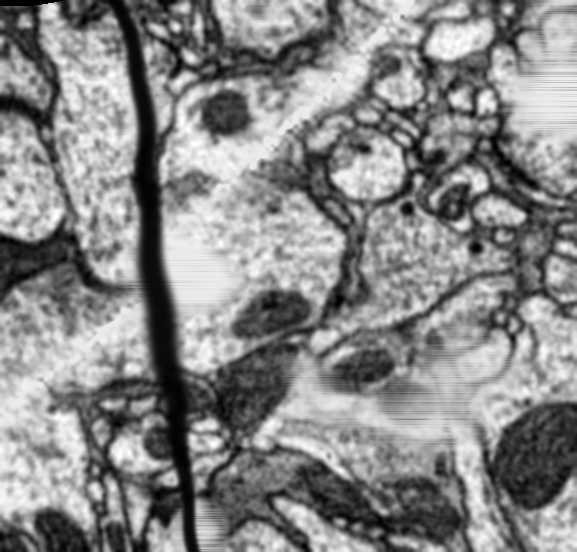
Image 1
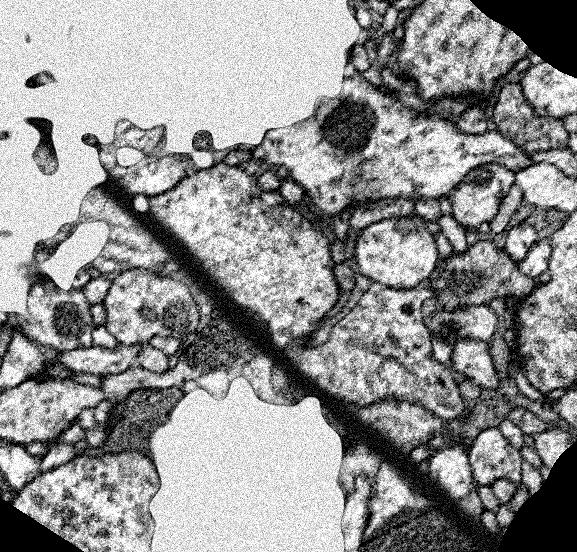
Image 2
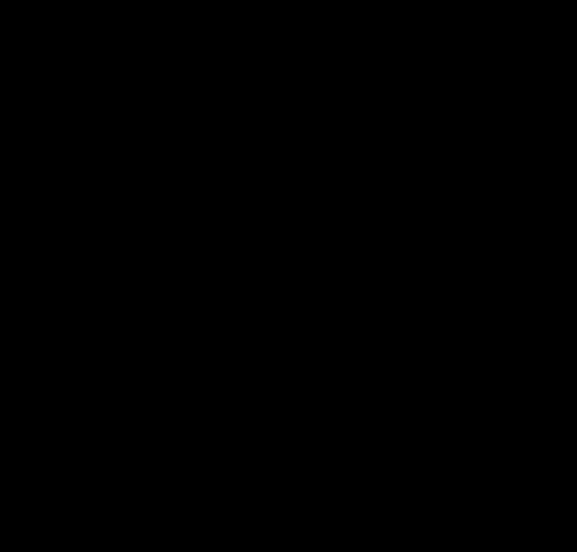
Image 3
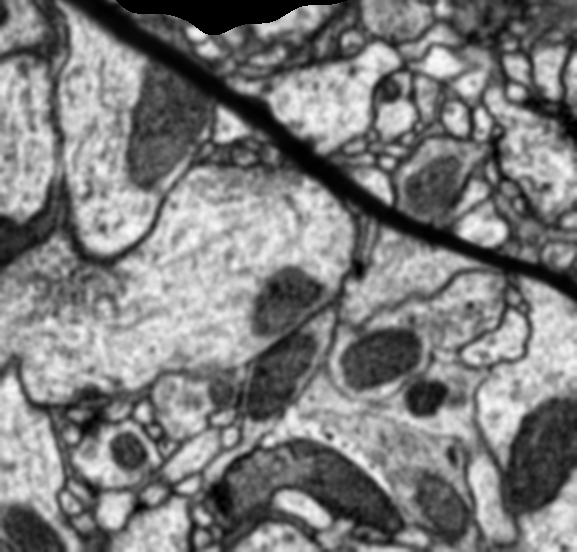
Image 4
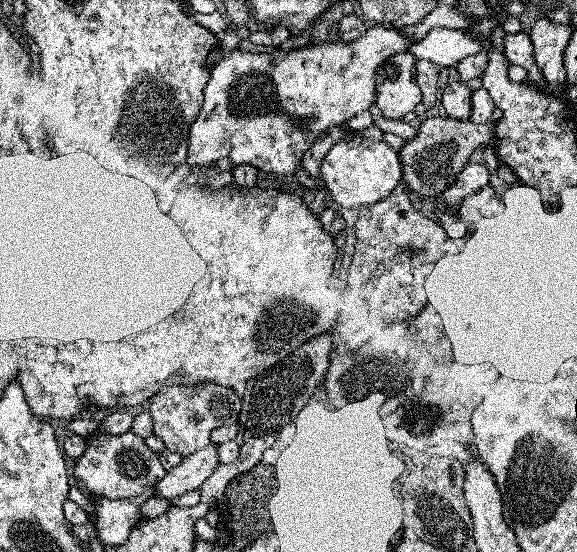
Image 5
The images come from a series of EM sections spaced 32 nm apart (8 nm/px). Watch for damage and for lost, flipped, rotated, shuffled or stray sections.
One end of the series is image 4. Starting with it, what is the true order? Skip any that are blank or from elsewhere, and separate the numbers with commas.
4, 5, 2, 1

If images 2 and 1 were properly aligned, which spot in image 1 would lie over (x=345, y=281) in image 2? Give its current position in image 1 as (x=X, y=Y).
(x=342, y=218)

